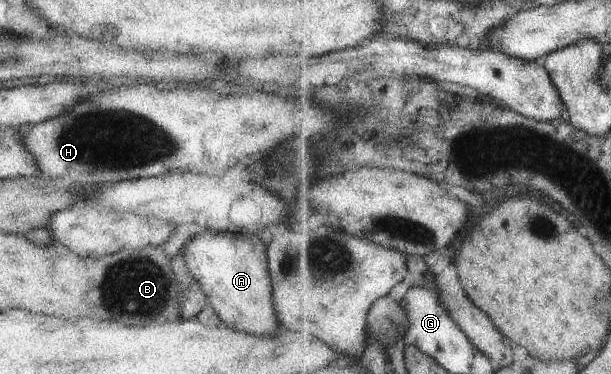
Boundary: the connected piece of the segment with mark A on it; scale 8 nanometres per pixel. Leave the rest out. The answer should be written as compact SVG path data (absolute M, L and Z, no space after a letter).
M205 229L204 234L194 236L181 250L188 272L200 284L220 320L236 332L274 334L278 328L272 310L272 280L266 249L264 242L253 234Z

